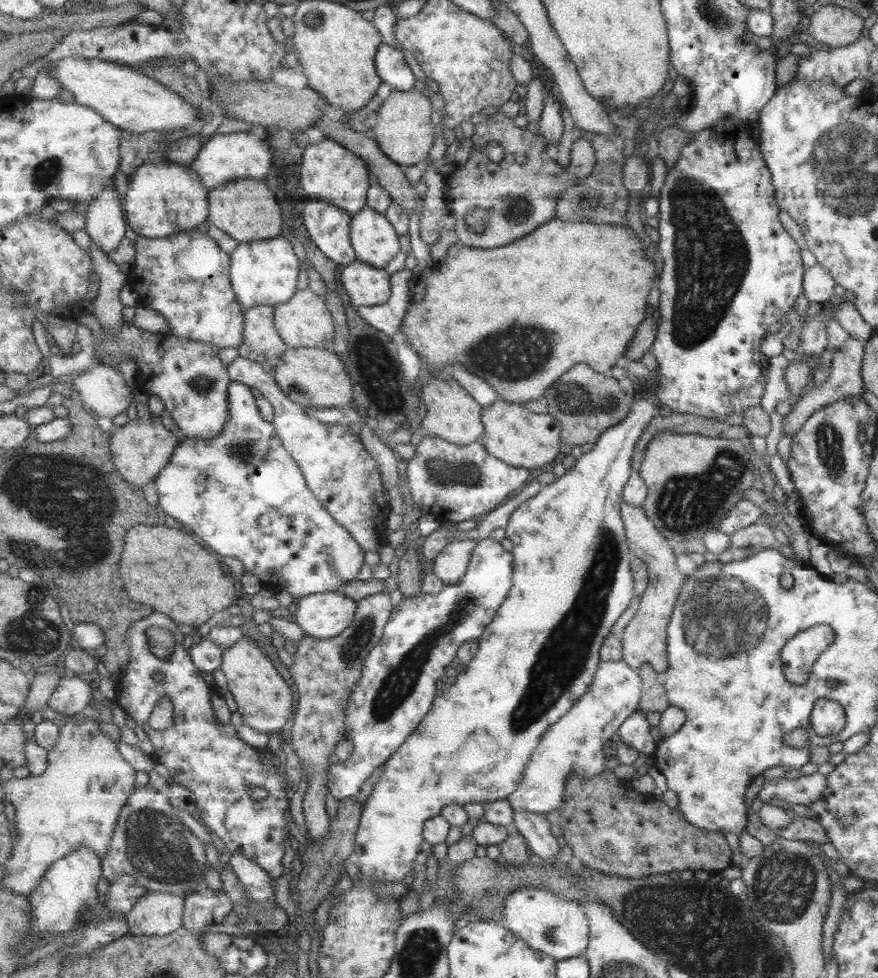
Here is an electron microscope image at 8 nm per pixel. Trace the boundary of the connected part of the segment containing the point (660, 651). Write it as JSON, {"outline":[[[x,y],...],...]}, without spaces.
{"outline":[[[624,502],[622,516],[625,519],[633,554],[648,564],[648,572],[650,572],[649,590],[641,599],[641,607],[637,615],[621,634],[625,646],[625,662],[636,670],[640,670],[646,664],[652,664],[659,674],[665,674],[669,670],[671,656],[669,627],[673,622],[682,591],[686,587],[687,576],[678,566],[678,554],[673,548],[673,542],[662,534],[644,507]]]}

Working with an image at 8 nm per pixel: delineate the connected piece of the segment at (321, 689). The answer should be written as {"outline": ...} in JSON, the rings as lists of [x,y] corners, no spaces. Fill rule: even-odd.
{"outline":[[[374,594],[359,602],[356,621],[341,636],[320,639],[307,635],[298,644],[295,663],[290,672],[299,689],[299,709],[295,714],[291,744],[300,758],[303,770],[310,778],[304,799],[304,813],[312,840],[326,839],[333,824],[328,815],[326,796],[330,794],[332,758],[338,752],[338,744],[349,737],[349,704],[354,690],[365,674],[366,660],[385,637],[386,628],[395,614],[392,596]]]}

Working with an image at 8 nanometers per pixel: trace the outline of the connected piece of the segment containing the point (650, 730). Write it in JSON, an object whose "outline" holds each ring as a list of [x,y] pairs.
{"outline":[[[642,710],[630,715],[626,723],[621,727],[622,740],[651,757],[653,757],[660,745],[657,732],[658,730],[653,727],[647,714]]]}

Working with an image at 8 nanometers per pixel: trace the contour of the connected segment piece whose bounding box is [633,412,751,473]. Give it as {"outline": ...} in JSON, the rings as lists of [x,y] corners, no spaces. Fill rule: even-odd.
{"outline":[[[662,414],[654,417],[654,421],[646,428],[642,440],[638,443],[634,455],[634,472],[640,473],[644,464],[649,444],[662,432],[676,432],[676,434],[699,434],[712,438],[743,440],[751,437],[748,428],[742,425],[730,425],[727,422],[716,422],[694,414]]]}

